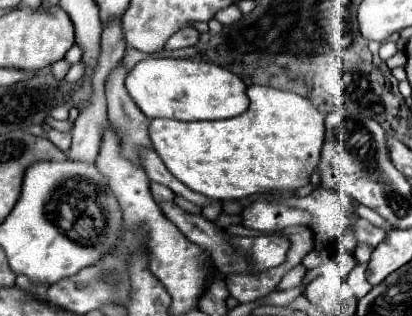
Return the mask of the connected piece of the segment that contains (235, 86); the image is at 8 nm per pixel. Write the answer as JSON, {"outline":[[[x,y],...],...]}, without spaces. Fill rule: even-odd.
{"outline":[[[144,59],[126,77],[126,89],[142,113],[150,119],[168,117],[178,121],[230,119],[248,109],[244,81],[214,63],[192,59]]]}

